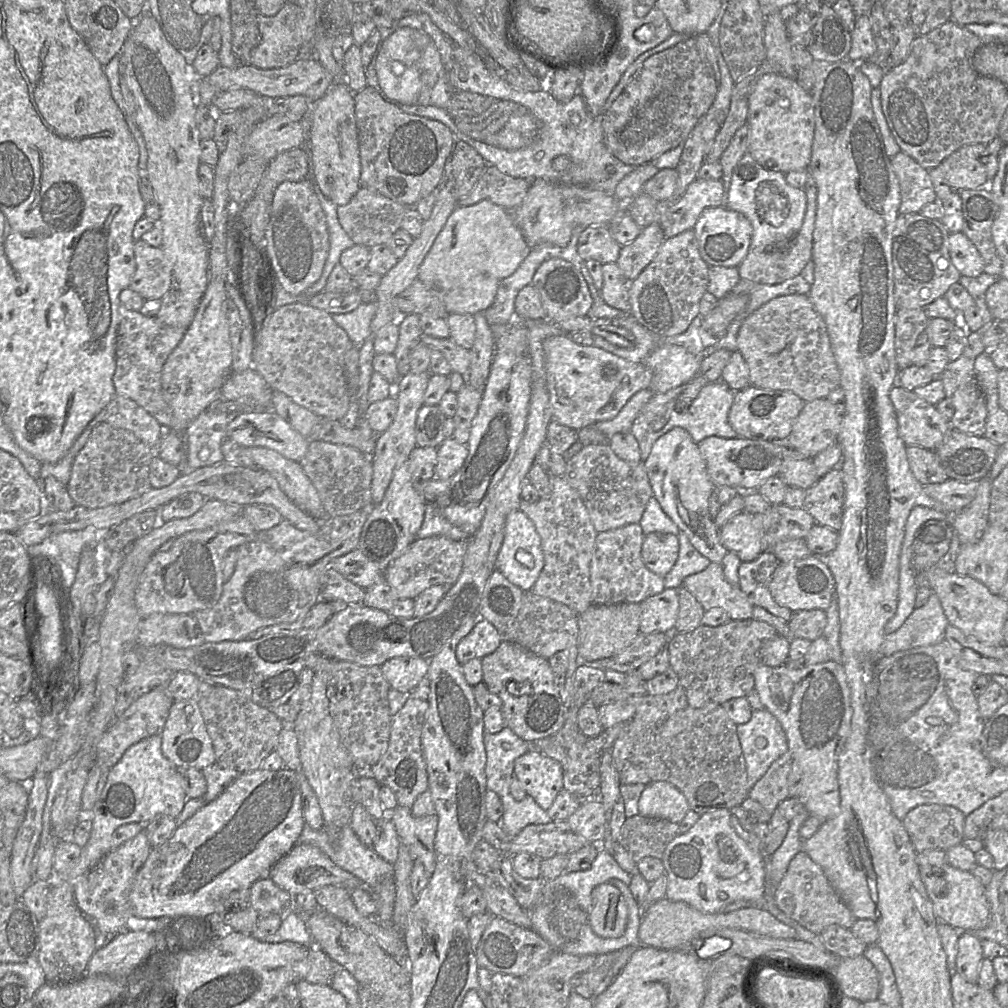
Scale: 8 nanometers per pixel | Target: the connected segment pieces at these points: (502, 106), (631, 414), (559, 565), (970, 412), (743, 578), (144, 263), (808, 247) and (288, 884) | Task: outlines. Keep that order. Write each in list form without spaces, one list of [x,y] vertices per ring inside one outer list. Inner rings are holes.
[[[425,13],[421,14],[414,14],[407,17],[404,17],[398,21],[395,21],[393,26],[389,29],[377,29],[381,33],[381,40],[377,47],[376,52],[374,53],[373,59],[369,66],[365,69],[366,78],[367,78],[367,86],[374,87],[381,96],[389,103],[392,103],[399,107],[403,112],[418,116],[427,117],[430,119],[438,120],[445,124],[453,133],[456,141],[461,140],[468,143],[472,146],[486,161],[488,165],[495,166],[499,171],[510,175],[512,177],[517,178],[524,178],[527,180],[538,180],[538,179],[546,179],[549,181],[556,181],[560,184],[571,184],[571,185],[579,185],[579,186],[592,186],[596,183],[606,180],[607,178],[611,177],[610,174],[606,171],[606,167],[610,164],[610,161],[613,161],[613,158],[616,158],[606,147],[604,142],[604,133],[602,127],[602,120],[603,120],[603,112],[607,110],[611,104],[615,101],[615,99],[622,93],[625,86],[629,83],[635,72],[639,69],[642,63],[648,59],[650,56],[663,51],[669,47],[674,46],[678,42],[681,42],[687,39],[689,36],[698,36],[696,35],[684,35],[673,33],[668,39],[657,45],[656,47],[642,53],[637,59],[626,69],[623,73],[621,79],[619,80],[618,84],[614,87],[612,92],[610,93],[609,97],[607,98],[603,108],[602,113],[593,116],[589,112],[587,105],[585,103],[584,98],[579,94],[576,93],[570,101],[566,103],[562,103],[557,101],[552,93],[546,89],[542,88],[536,92],[528,92],[523,91],[518,88],[515,88],[511,84],[509,84],[506,79],[500,78],[499,76],[495,75],[494,73],[490,72],[484,64],[481,56],[475,52],[471,51],[470,49],[465,49],[455,43],[449,36],[447,36],[443,31],[441,31],[431,20],[430,16]],[[561,155],[566,155],[570,159],[570,163],[568,167],[558,172],[554,170],[552,166],[553,160]]]
[[[650,388],[637,392],[629,399],[614,419],[599,422],[594,426],[608,439],[611,439],[617,433],[631,432],[634,421],[653,395],[654,393]]]
[[[545,443],[535,462],[550,475],[552,492],[549,498],[531,503],[521,500],[519,510],[535,525],[541,538],[544,566],[531,592],[535,595],[560,602],[578,615],[592,604],[590,583],[590,562],[593,556],[597,532],[591,522],[587,508],[578,492],[563,477],[550,474],[551,446]]]
[[[982,331],[968,332],[961,356],[955,361],[949,362],[939,376],[944,385],[945,395],[951,400],[955,410],[950,420],[951,427],[973,436],[984,436],[986,419],[989,415],[986,399],[977,382],[974,370],[976,358],[985,351],[987,350],[982,342]]]
[[[770,550],[763,551],[752,561],[741,562],[738,586],[753,606],[761,606],[788,622],[793,612],[779,605],[769,590],[772,575],[779,564],[779,560]]]
[[[141,238],[134,242],[135,271],[129,287],[137,292],[144,300],[161,299],[172,288],[172,275],[168,261],[161,247],[153,247]]]
[[[816,184],[804,187],[804,191],[807,197],[807,205],[803,224],[798,233],[787,243],[777,248],[771,248],[766,251],[752,251],[750,249],[745,259],[738,266],[741,279],[751,280],[760,284],[779,284],[800,275],[807,263],[812,260],[813,231],[817,211]]]
[[[297,843],[271,868],[268,878],[291,895],[297,895],[302,891],[315,891],[327,885],[338,886],[350,891],[359,886],[361,882],[355,875],[336,865],[318,847],[302,843]]]

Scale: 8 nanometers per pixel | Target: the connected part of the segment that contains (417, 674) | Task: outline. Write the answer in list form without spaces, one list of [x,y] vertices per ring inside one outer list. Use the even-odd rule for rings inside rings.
[[[396,657],[387,660],[380,667],[390,687],[409,693],[426,676],[429,661],[417,657]]]

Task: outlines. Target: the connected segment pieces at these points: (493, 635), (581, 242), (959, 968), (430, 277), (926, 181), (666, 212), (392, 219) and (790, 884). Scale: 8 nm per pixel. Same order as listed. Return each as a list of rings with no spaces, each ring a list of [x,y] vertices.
[[[478,618],[472,630],[456,647],[456,659],[463,665],[473,658],[482,659],[493,653],[501,644],[502,636],[487,620]]]
[[[608,225],[589,226],[578,238],[577,252],[579,256],[587,261],[596,260],[601,264],[616,263],[622,246],[613,238]]]
[[[960,932],[957,943],[955,971],[969,982],[977,982],[984,958],[981,940],[972,932]]]
[[[488,200],[467,207],[456,206],[424,258],[418,279],[432,290],[438,291],[449,314],[474,316],[476,313],[484,313],[493,304],[500,283],[517,270],[530,250],[509,210]]]
[[[900,151],[891,158],[891,165],[900,186],[900,214],[919,213],[926,204],[937,200],[928,170],[917,161]]]
[[[695,179],[679,199],[661,204],[659,222],[665,238],[671,238],[694,228],[707,207],[724,206],[724,188],[721,180]]]
[[[360,187],[346,205],[338,206],[338,220],[354,242],[371,248],[377,244],[388,244],[389,240],[401,228],[407,207],[385,197],[373,189]]]
[[[799,851],[775,890],[775,903],[788,917],[815,934],[831,924],[850,929],[856,917],[831,886],[822,868],[804,851]]]

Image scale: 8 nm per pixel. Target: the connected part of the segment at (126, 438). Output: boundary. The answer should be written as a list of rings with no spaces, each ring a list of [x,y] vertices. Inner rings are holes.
[[[100,422],[73,460],[67,492],[75,505],[90,509],[128,501],[151,488],[148,475],[154,456],[155,448],[147,446],[132,432]]]

